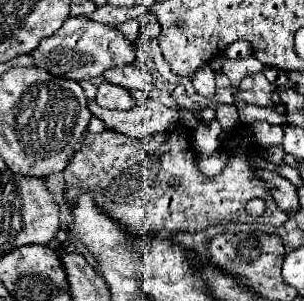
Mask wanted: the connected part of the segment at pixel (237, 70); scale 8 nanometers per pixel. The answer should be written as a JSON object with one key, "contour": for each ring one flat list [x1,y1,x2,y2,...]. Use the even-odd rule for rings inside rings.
{"contour":[[222,53,222,55,218,55,218,59,222,59,222,73,226,73,230,77,232,85,238,85,240,79,244,79,246,75,260,73,264,69,264,65,254,55,248,55,244,59,234,61]]}

